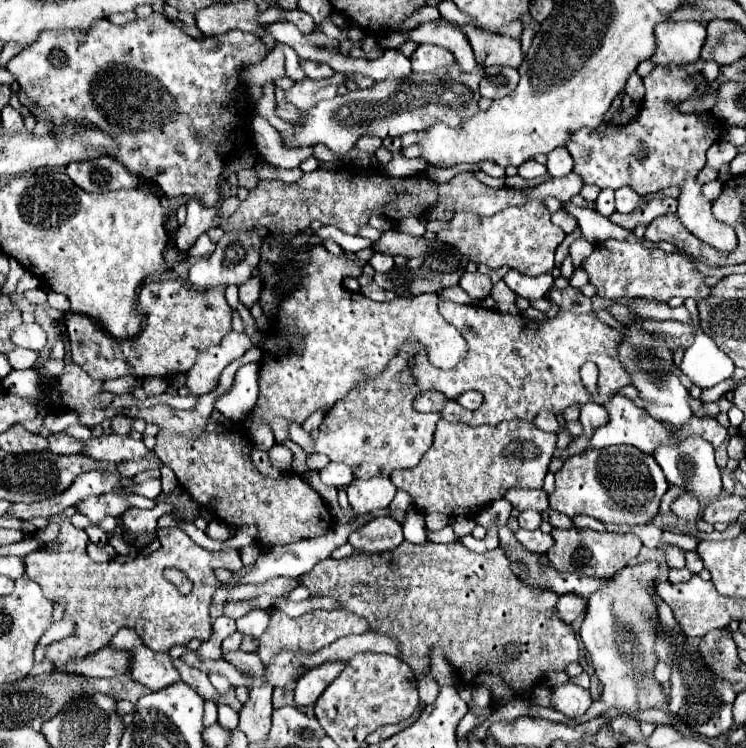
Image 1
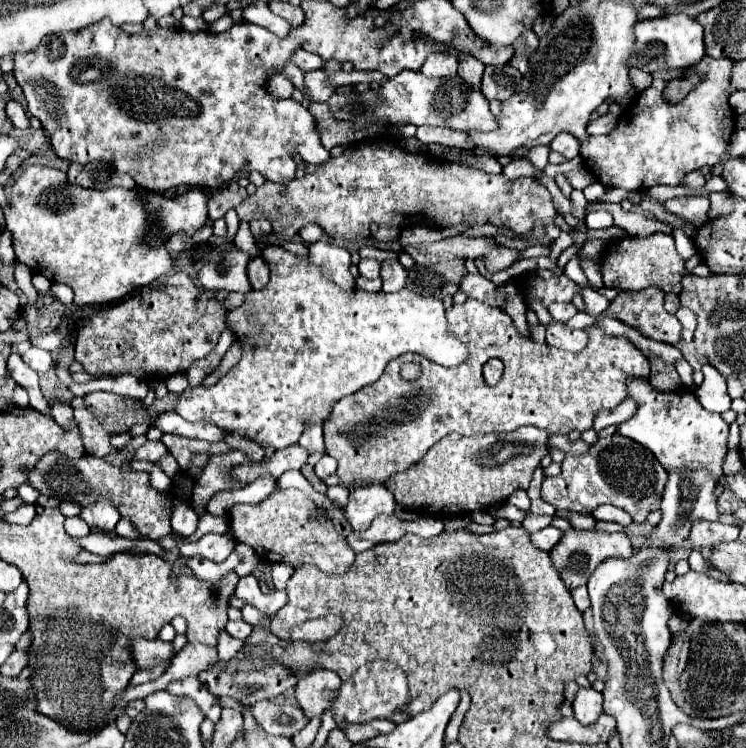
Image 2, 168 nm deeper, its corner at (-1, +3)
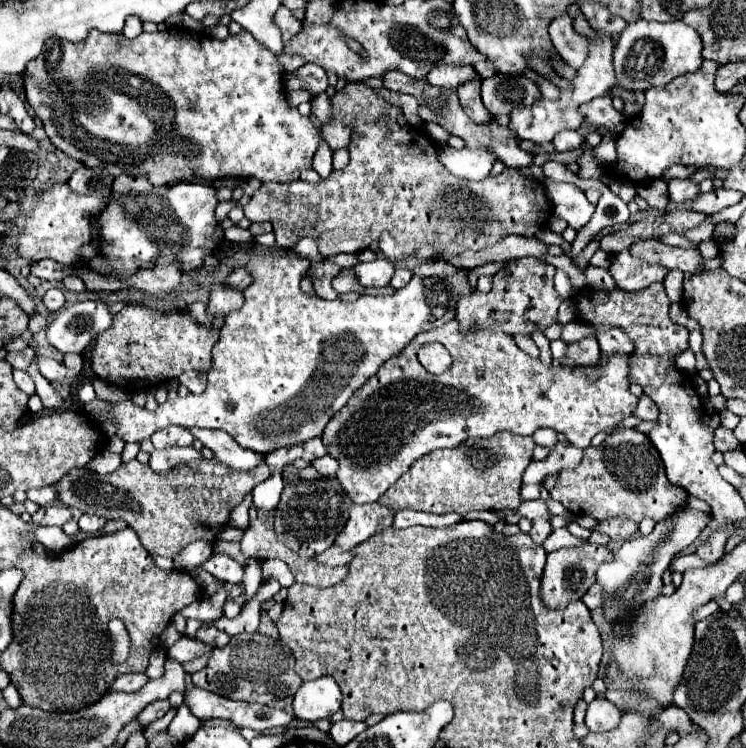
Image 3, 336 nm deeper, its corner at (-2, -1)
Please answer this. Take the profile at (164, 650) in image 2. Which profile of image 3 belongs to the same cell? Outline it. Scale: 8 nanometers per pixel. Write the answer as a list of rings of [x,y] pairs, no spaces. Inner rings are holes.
[[[185,635],[173,645],[167,649],[167,657],[173,659],[173,661],[179,661],[179,663],[187,663],[195,657],[199,657],[203,653],[203,643],[197,641],[197,639],[187,639]]]

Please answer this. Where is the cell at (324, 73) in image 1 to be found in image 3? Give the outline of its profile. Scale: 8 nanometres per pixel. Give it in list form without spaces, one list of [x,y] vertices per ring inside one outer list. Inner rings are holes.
[[[281,53],[281,55],[277,55],[277,59],[281,61],[281,65],[285,67],[287,73],[293,73],[307,63],[305,59],[301,59],[301,55],[291,55],[291,53]]]

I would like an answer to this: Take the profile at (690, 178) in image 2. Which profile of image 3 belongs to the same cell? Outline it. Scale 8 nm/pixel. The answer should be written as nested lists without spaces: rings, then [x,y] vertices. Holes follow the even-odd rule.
[[[671,179],[667,185],[669,185],[669,197],[675,203],[691,201],[701,193],[699,185],[695,181],[691,181],[691,179]]]

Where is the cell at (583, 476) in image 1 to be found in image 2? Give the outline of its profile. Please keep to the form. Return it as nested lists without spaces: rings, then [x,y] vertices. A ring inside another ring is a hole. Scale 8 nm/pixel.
[[[616,433],[598,439],[588,449],[588,453],[580,457],[566,455],[562,461],[560,475],[544,477],[542,499],[554,505],[556,509],[576,513],[592,513],[596,507],[612,503],[628,511],[636,523],[644,523],[646,515],[660,507],[666,481],[668,481],[666,469],[644,445]]]

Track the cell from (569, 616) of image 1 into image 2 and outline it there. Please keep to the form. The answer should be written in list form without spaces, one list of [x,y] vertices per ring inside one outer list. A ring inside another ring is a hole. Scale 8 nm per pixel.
[[[578,587],[572,591],[572,597],[574,597],[574,603],[580,611],[586,611],[590,607],[590,597],[588,597],[588,591],[586,587]]]

